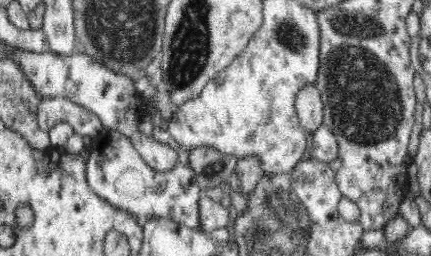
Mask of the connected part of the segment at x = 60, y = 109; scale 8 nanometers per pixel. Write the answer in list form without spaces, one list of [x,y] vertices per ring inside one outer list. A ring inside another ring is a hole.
[[[65,97],[43,99],[39,105],[37,122],[41,131],[46,133],[57,123],[66,122],[72,126],[74,133],[91,139],[97,137],[102,129],[94,113]]]

